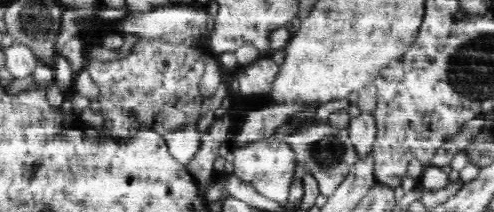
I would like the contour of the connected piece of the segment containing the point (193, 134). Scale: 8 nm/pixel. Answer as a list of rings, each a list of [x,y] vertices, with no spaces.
[[[197,126],[195,129],[175,131],[165,136],[172,157],[187,171],[192,169],[196,154],[201,150],[204,133],[205,131]]]

